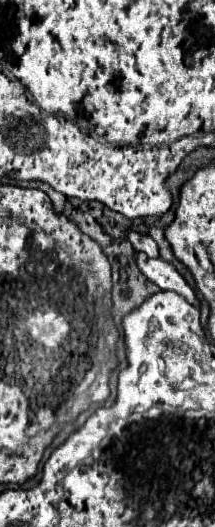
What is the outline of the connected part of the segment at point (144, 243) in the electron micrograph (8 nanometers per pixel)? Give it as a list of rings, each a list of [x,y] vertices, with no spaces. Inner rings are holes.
[[[127,230],[127,238],[131,240],[131,244],[133,244],[135,250],[145,252],[149,258],[157,258],[159,256],[157,244],[147,234],[139,234],[137,230]]]

